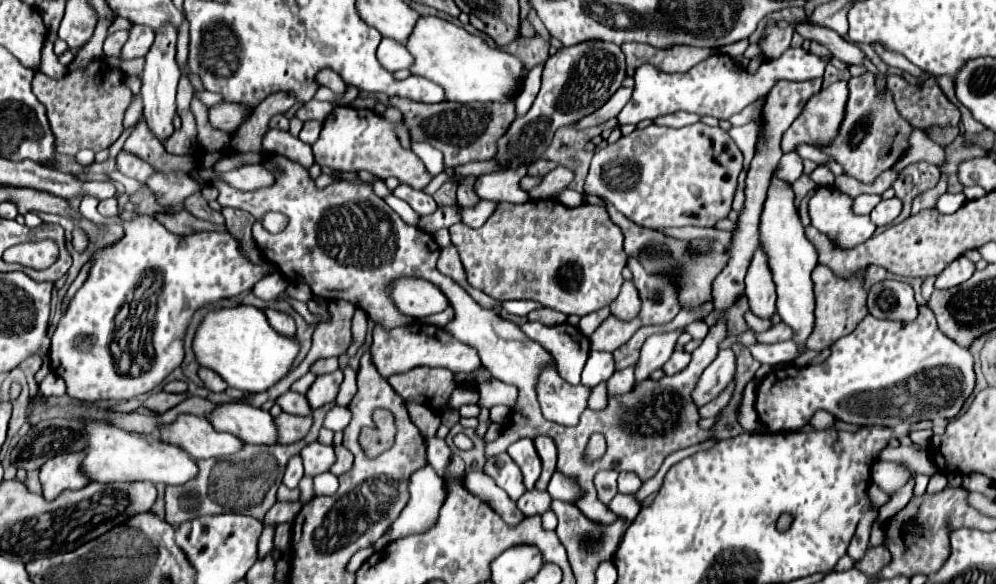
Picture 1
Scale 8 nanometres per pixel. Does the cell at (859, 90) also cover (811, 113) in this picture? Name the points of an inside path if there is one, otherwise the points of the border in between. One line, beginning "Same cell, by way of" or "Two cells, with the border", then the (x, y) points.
Two cells, with the border (821, 149), (831, 146), (836, 141), (837, 135), (839, 134), (841, 123), (844, 121), (845, 118), (847, 101), (849, 98), (848, 81)

